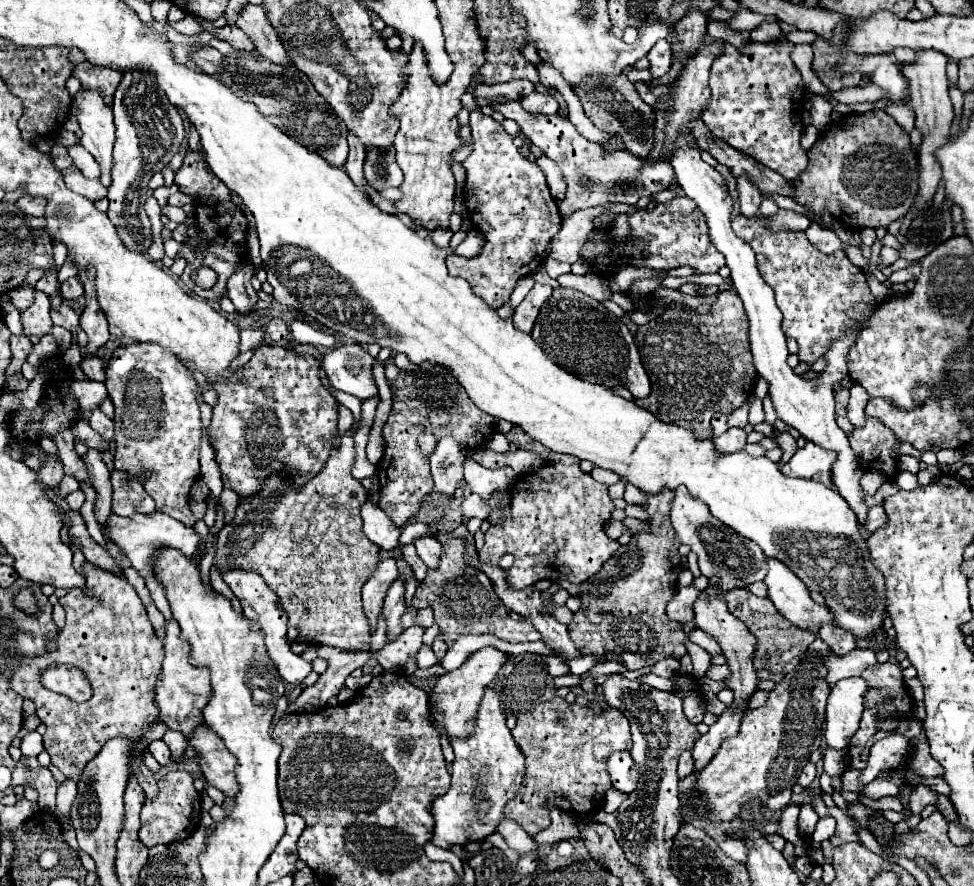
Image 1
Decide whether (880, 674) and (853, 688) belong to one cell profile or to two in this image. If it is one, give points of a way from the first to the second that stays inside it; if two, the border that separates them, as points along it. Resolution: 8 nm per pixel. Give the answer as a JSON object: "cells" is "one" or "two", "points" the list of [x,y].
{"cells":"two","points":[[851,745],[851,739],[861,724],[864,713],[864,694],[869,688],[869,686],[866,686],[865,680],[860,676]]}

